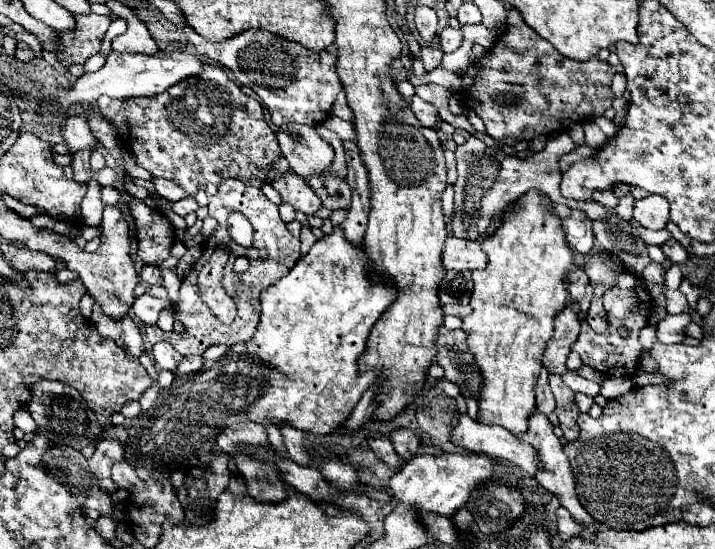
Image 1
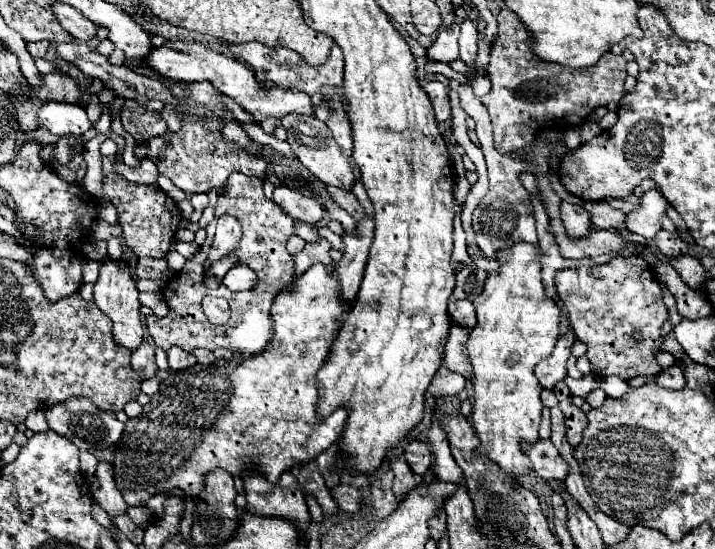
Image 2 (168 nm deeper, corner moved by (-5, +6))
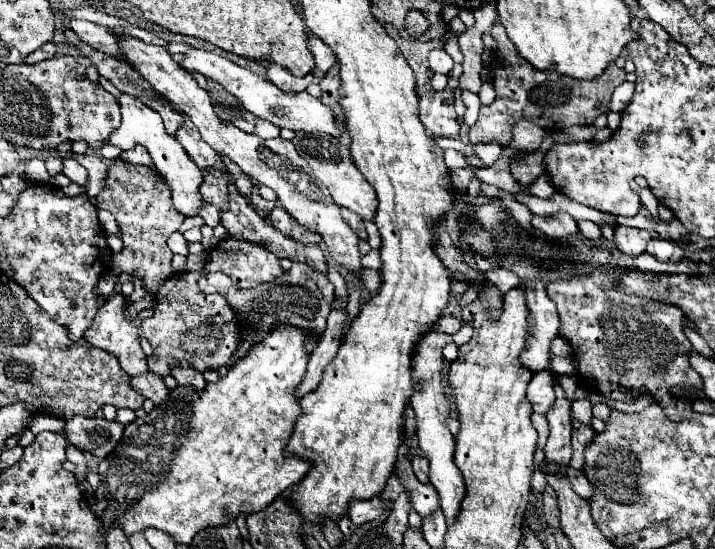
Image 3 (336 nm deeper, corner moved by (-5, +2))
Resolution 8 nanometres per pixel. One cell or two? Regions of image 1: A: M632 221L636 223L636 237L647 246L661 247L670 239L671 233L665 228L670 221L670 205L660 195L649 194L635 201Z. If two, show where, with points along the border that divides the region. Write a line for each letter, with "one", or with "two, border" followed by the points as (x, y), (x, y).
A: two, border (637, 225), (650, 229), (664, 228)

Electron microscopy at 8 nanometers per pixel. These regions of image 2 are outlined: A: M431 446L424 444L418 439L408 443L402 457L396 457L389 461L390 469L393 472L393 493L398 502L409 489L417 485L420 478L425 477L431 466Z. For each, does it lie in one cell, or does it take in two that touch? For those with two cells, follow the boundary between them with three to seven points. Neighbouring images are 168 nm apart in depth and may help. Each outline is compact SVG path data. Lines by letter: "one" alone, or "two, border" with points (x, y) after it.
A: two, border (402, 455), (409, 468), (420, 477)

